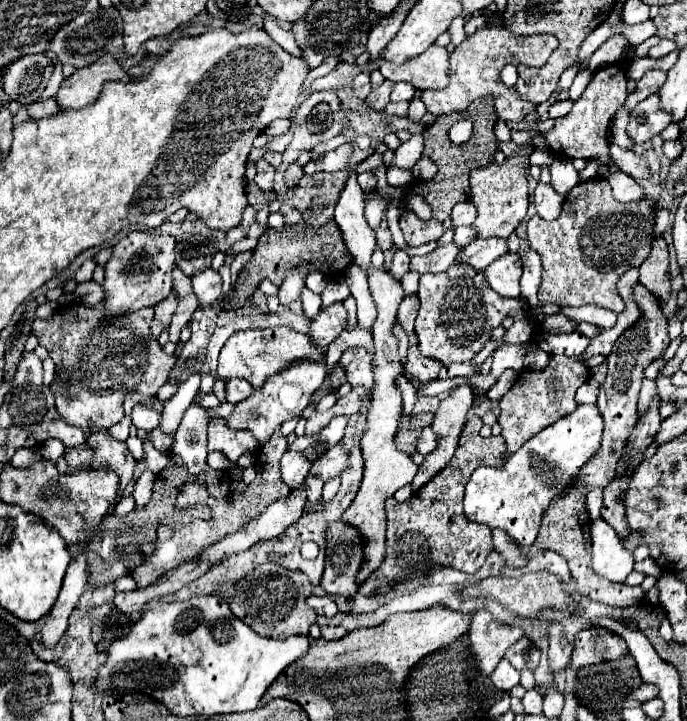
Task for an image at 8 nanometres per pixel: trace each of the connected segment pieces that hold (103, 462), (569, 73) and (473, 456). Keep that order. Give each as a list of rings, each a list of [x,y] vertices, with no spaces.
[[[92,430],[90,438],[86,440],[92,450],[94,450],[94,462],[92,468],[102,468],[106,466],[108,472],[114,472],[118,476],[118,496],[112,502],[112,506],[122,498],[124,488],[128,486],[128,482],[132,480],[132,472],[134,472],[134,458],[128,452],[126,442],[118,442],[114,438],[110,438],[106,432],[100,430]]]
[[[576,60],[576,64],[572,66],[572,68],[568,68],[562,76],[560,76],[560,80],[558,80],[558,86],[556,86],[556,92],[562,92],[562,90],[568,90],[570,86],[572,86],[572,80],[574,80],[574,76],[578,74],[578,66],[580,66],[580,62]]]
[[[478,416],[468,418],[452,460],[428,484],[416,490],[410,500],[386,500],[386,556],[384,562],[358,586],[358,594],[372,594],[380,584],[384,584],[374,592],[374,596],[386,596],[396,584],[400,584],[392,580],[410,580],[412,576],[420,578],[420,574],[426,576],[434,566],[452,566],[460,572],[474,574],[484,564],[492,550],[492,530],[484,524],[466,520],[462,512],[464,486],[478,466],[502,468],[506,464],[506,444],[502,436],[482,438],[478,434],[480,426],[482,422]]]

